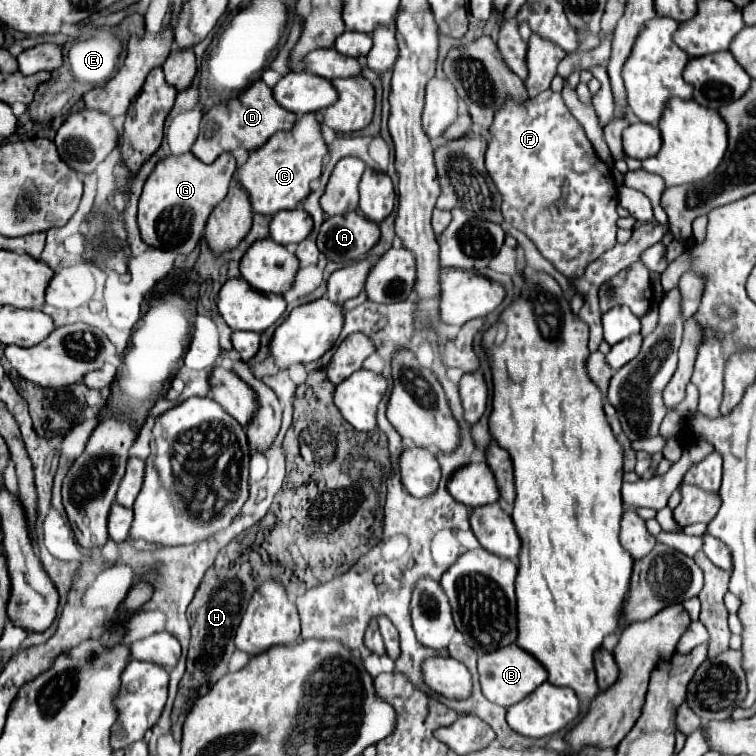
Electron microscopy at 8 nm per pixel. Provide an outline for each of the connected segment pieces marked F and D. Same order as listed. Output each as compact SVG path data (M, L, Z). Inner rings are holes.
M552 90L542 92L538 98L530 98L522 106L508 100L496 112L490 134L492 142L486 150L486 170L502 196L502 216L512 228L524 232L558 272L568 278L580 276L586 264L616 244L618 194L610 168L596 156L584 128L566 108L562 94Z
M254 82L238 98L228 104L214 106L200 122L200 136L192 146L192 154L204 164L212 164L224 150L234 152L236 148L254 150L266 144L266 140L276 132L288 132L296 122L296 114L278 106L272 96L272 90L262 82Z

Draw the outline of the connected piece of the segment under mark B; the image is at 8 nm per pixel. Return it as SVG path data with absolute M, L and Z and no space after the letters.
M512 644L508 648L500 648L498 652L484 654L478 660L478 674L480 674L480 686L482 686L484 696L490 702L496 702L506 708L524 700L532 690L536 690L548 678L546 668L532 654L518 648L516 644Z

